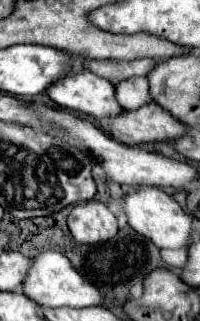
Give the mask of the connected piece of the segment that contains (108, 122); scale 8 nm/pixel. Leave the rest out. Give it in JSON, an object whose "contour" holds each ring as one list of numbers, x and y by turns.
{"contour":[[148,103,132,111,124,109,118,115,98,119,98,123,116,141,126,145,166,141,176,133,184,133,184,123,168,117,168,113,164,113,164,109,160,109,156,103]]}

